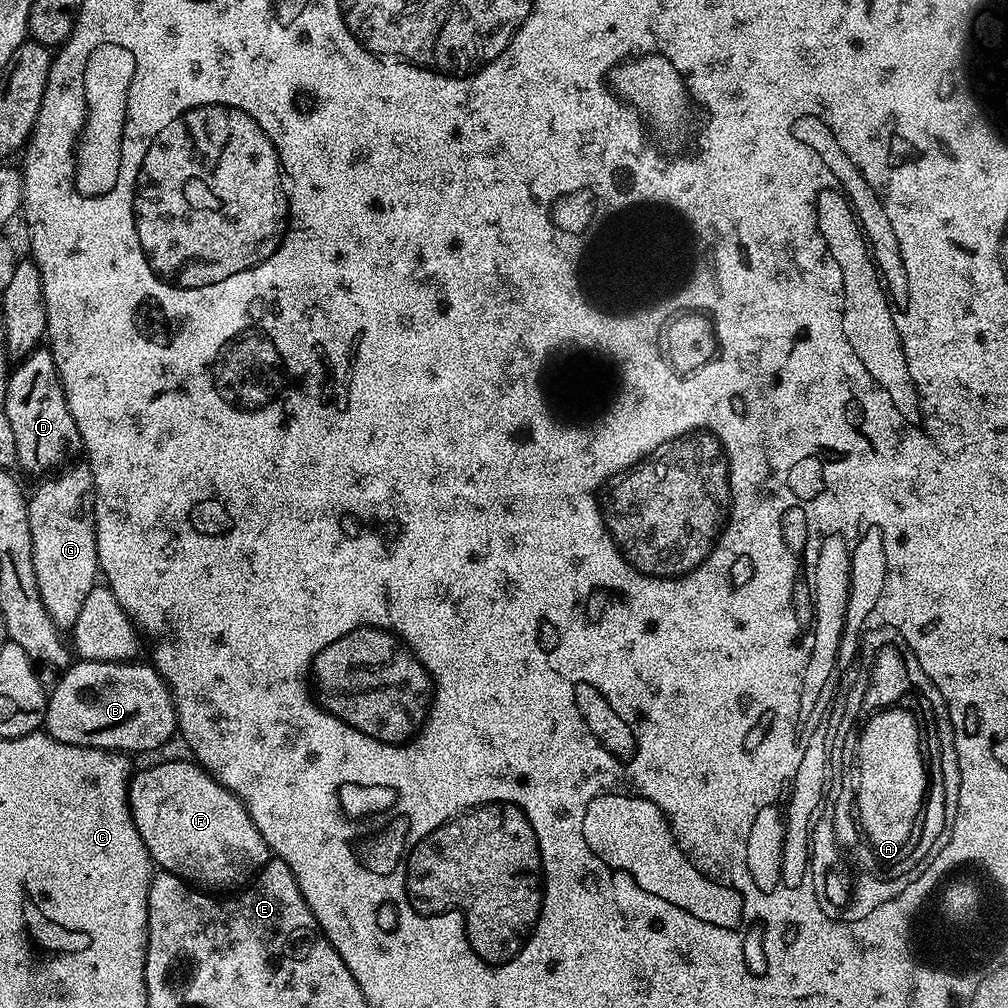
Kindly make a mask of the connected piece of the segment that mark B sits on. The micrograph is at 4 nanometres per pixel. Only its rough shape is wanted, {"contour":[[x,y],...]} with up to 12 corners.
{"contour":[[69,663],[43,731],[152,752],[177,735],[151,663]]}

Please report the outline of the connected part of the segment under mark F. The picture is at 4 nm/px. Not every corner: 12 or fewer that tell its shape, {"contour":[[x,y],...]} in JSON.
{"contour":[[199,764],[135,773],[128,805],[157,869],[200,890],[270,859],[246,806]]}

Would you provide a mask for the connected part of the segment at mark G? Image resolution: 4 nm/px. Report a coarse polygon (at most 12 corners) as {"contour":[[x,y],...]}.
{"contour":[[92,472],[30,492],[38,594],[61,630],[101,575]]}

